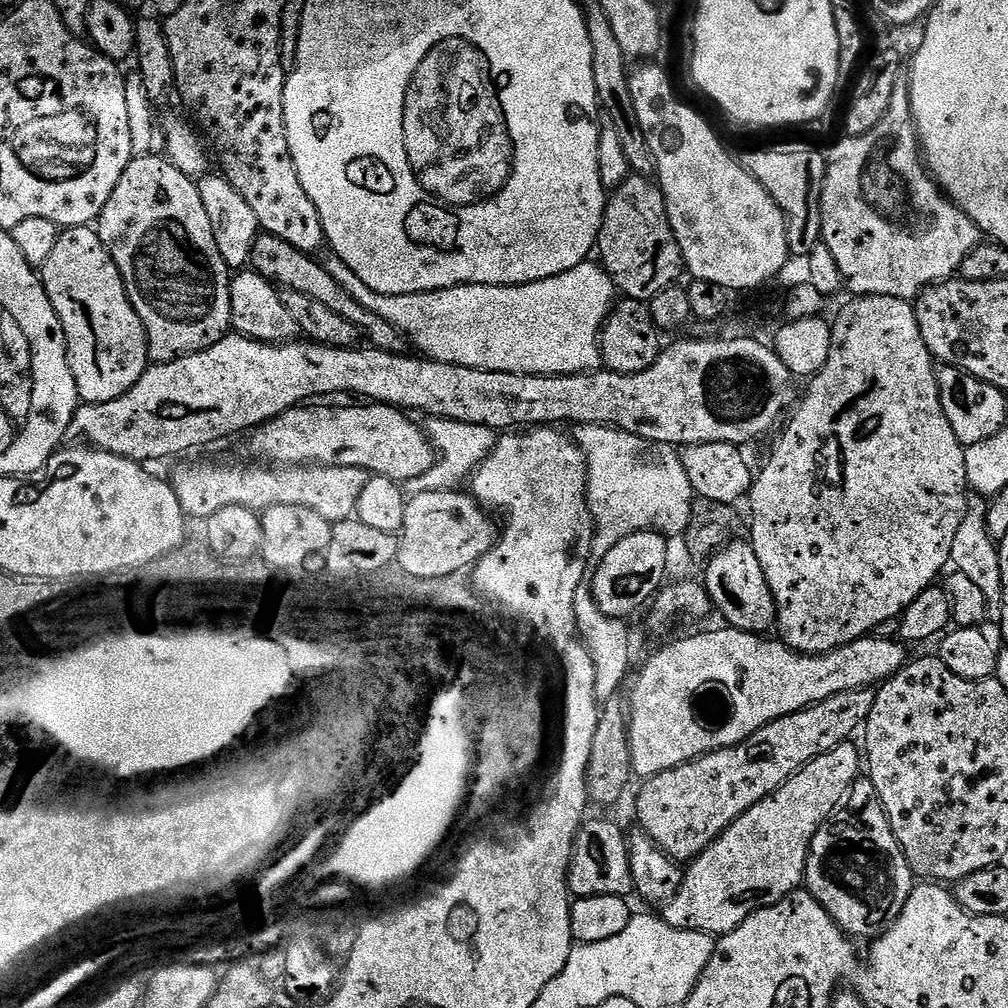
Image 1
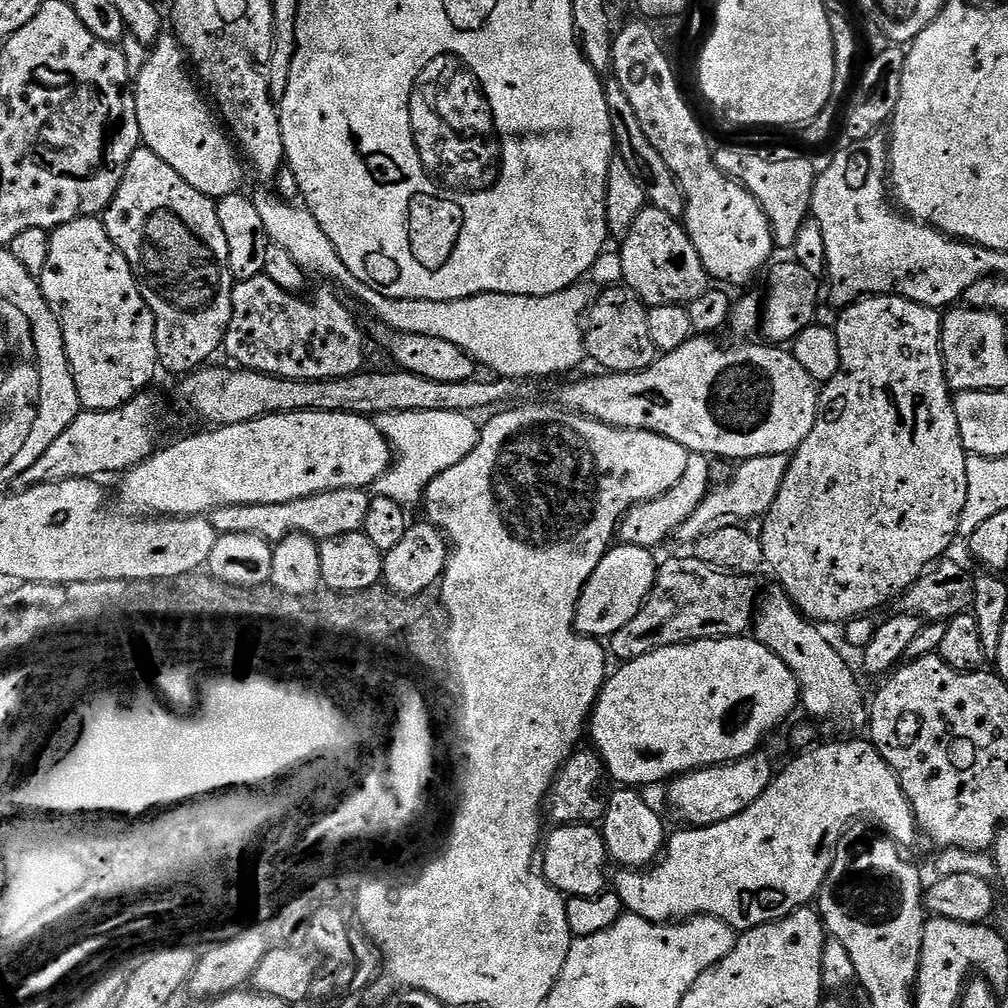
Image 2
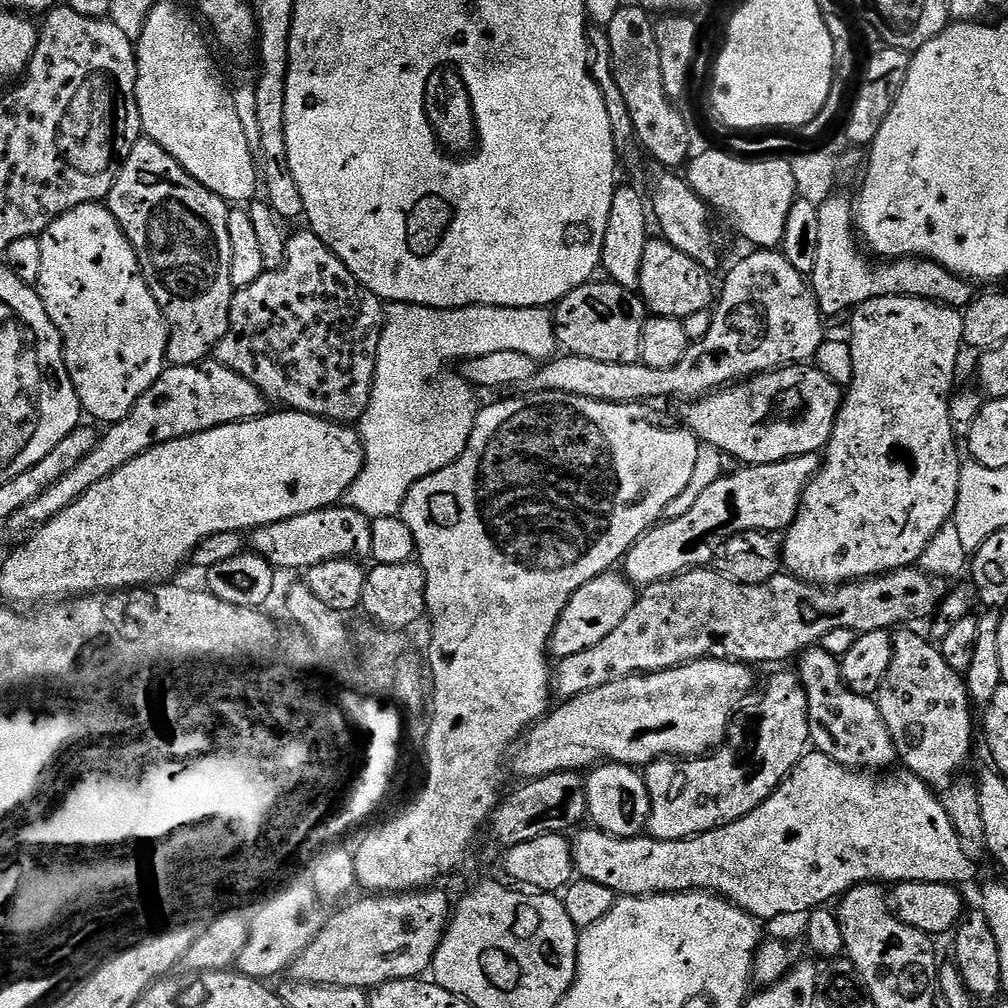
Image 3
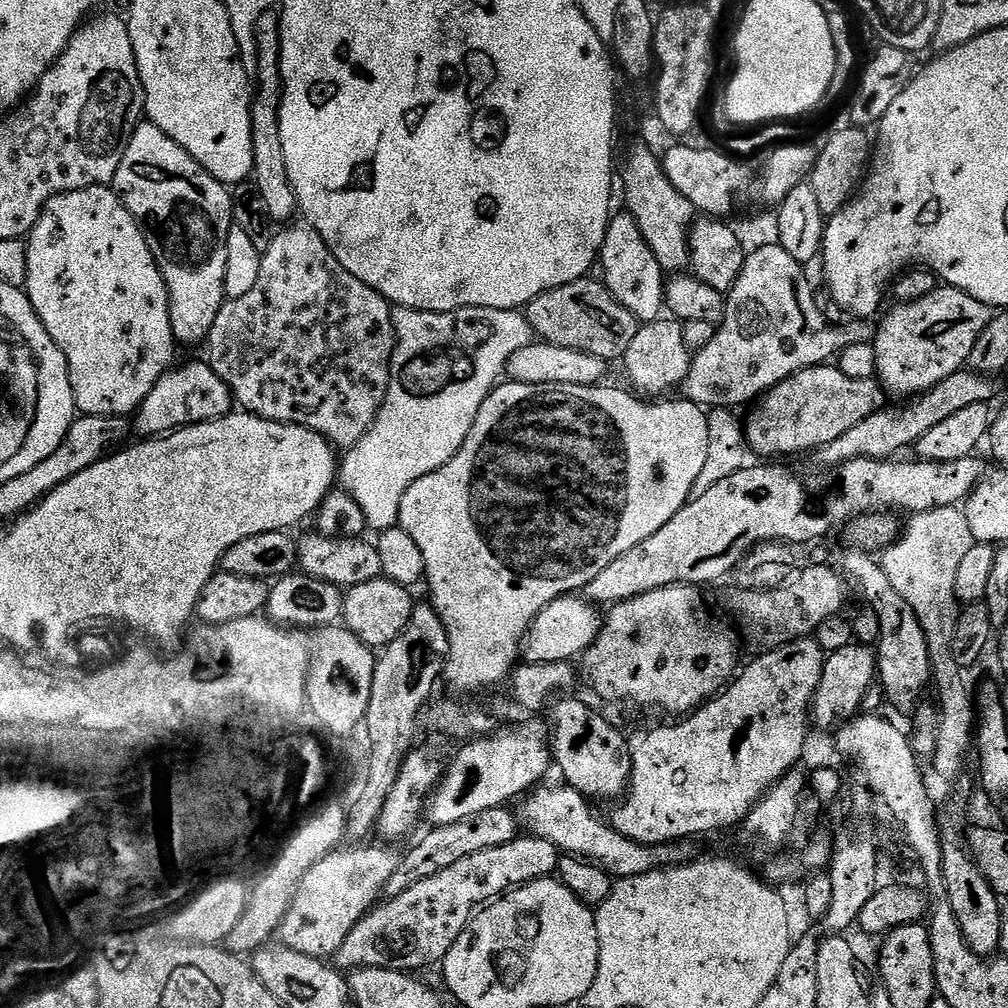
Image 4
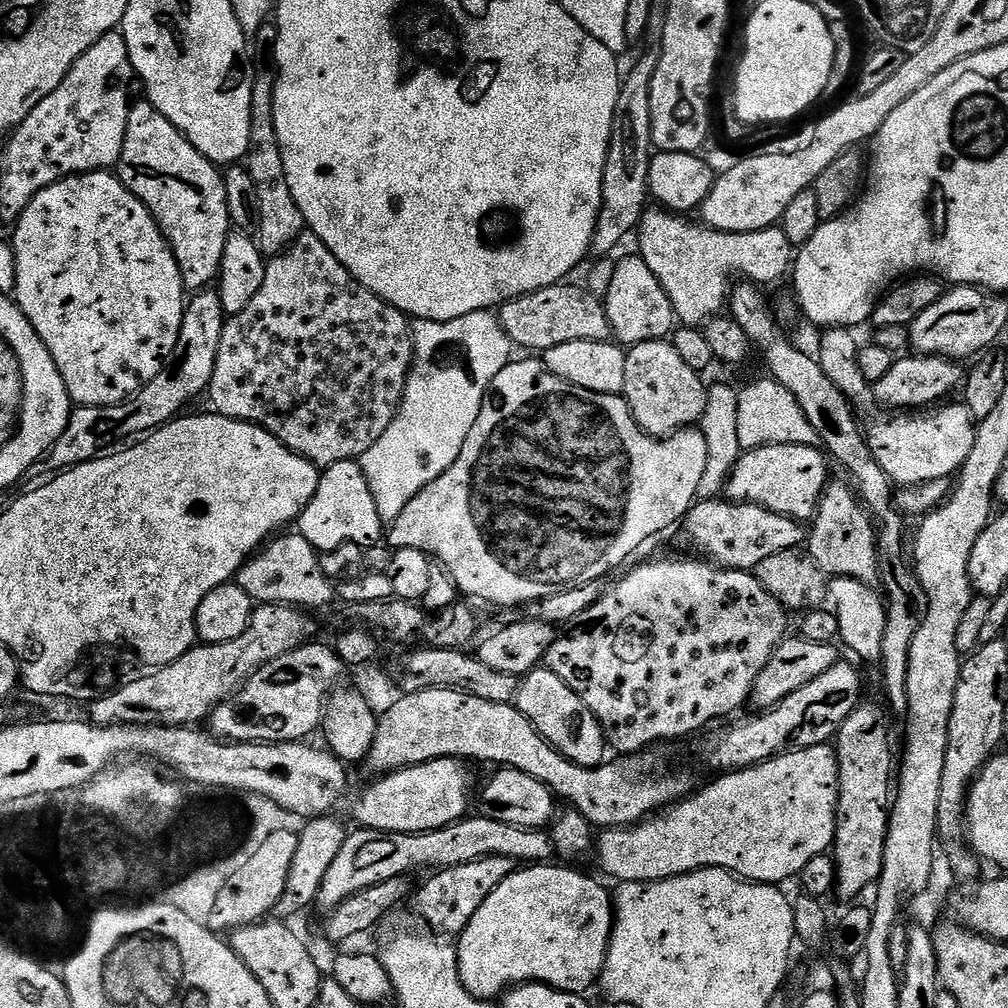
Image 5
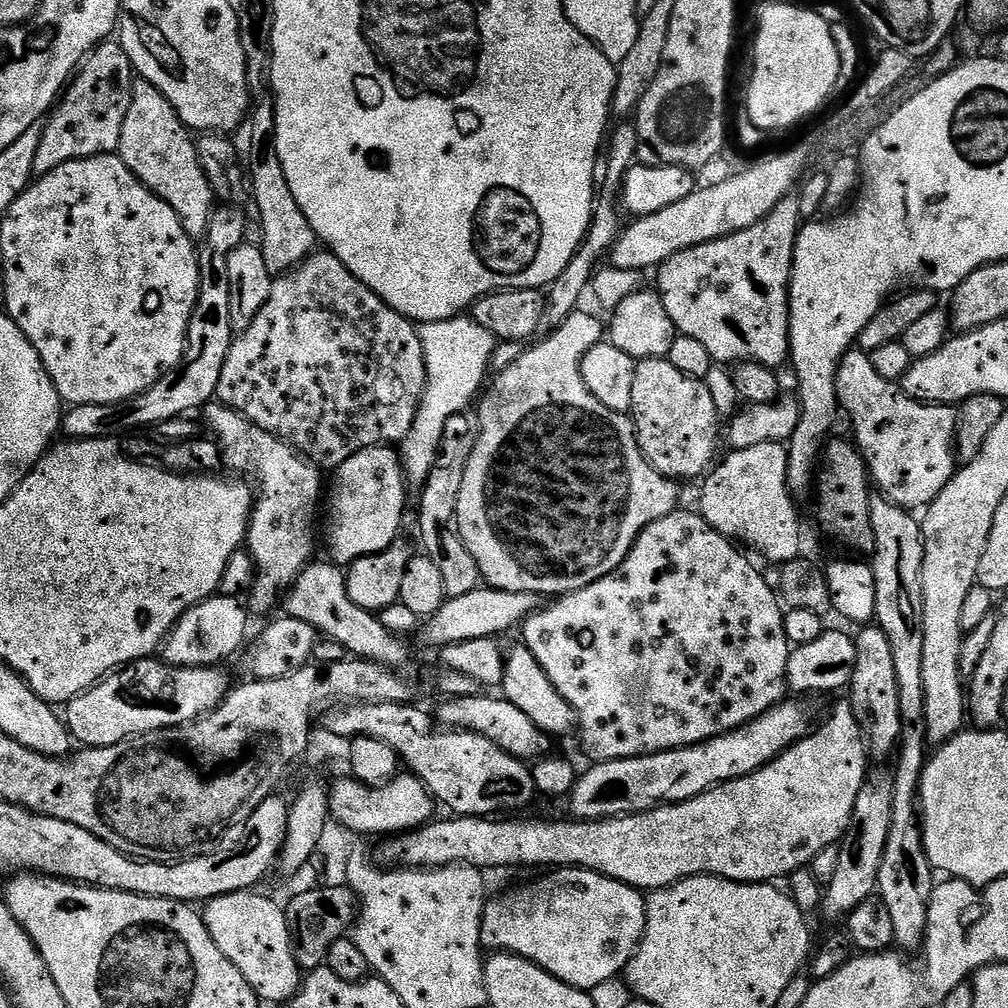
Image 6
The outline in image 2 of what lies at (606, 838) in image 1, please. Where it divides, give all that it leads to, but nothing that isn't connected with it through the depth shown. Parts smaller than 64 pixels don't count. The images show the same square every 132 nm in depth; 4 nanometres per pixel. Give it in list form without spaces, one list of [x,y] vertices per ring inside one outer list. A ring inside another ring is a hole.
[[[562,824],[551,829],[553,832],[547,833],[546,839],[542,844],[542,860],[544,856],[544,868],[542,867],[542,875],[552,887],[563,892],[565,897],[570,896],[598,896],[605,891],[607,882],[610,880],[610,872],[608,876],[608,864],[610,865],[610,857],[608,855],[608,847],[604,844],[604,838],[599,827],[591,824]]]

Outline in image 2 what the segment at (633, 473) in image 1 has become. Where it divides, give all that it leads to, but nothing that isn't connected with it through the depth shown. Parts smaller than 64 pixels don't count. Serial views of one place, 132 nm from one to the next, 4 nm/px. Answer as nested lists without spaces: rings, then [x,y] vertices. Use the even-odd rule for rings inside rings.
[[[693,452],[689,455],[686,462],[686,474],[678,478],[678,486],[666,490],[653,500],[646,500],[643,504],[635,504],[629,508],[628,513],[620,520],[618,529],[618,540],[622,544],[633,544],[643,548],[659,549],[658,546],[667,536],[671,537],[702,506],[702,502],[707,498],[710,491],[712,479],[710,478],[710,460],[709,457],[703,456],[700,452]]]

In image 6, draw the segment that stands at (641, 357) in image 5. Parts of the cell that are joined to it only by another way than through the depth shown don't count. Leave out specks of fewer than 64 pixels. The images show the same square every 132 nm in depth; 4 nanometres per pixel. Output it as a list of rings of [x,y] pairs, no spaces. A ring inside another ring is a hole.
[[[668,359],[641,360],[634,370],[634,402],[630,419],[636,429],[636,441],[640,444],[642,454],[663,476],[669,480],[685,482],[695,476],[703,477],[713,467],[712,455],[716,452],[716,439],[721,439],[722,418],[714,406],[714,397],[703,380],[695,380],[682,370],[674,370]]]

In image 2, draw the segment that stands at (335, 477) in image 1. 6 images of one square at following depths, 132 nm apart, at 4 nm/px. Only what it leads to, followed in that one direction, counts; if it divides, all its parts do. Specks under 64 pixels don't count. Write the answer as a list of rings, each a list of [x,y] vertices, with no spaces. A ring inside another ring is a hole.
[[[359,488],[323,492],[317,496],[307,496],[285,504],[239,504],[216,508],[210,513],[214,530],[219,535],[254,534],[275,546],[288,535],[300,533],[311,536],[319,542],[334,538],[338,534],[350,534],[361,531],[366,522],[366,510],[370,510],[372,496]]]

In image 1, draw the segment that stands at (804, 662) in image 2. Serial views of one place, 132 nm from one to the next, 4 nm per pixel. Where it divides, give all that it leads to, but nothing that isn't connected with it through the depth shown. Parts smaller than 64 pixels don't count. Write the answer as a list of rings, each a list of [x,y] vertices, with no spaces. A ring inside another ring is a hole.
[[[733,539],[715,552],[707,561],[702,583],[712,600],[713,609],[724,615],[723,623],[743,632],[768,634],[776,627],[776,603],[774,594],[762,574],[758,554],[754,554],[747,539]]]

